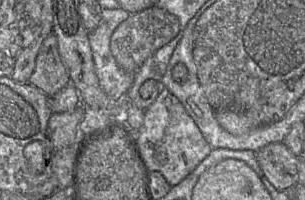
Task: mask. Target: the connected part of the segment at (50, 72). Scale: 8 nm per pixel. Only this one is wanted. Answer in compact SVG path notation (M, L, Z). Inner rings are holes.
M53 33L42 43L28 83L47 96L57 93L70 83L68 70L59 55L58 41Z

